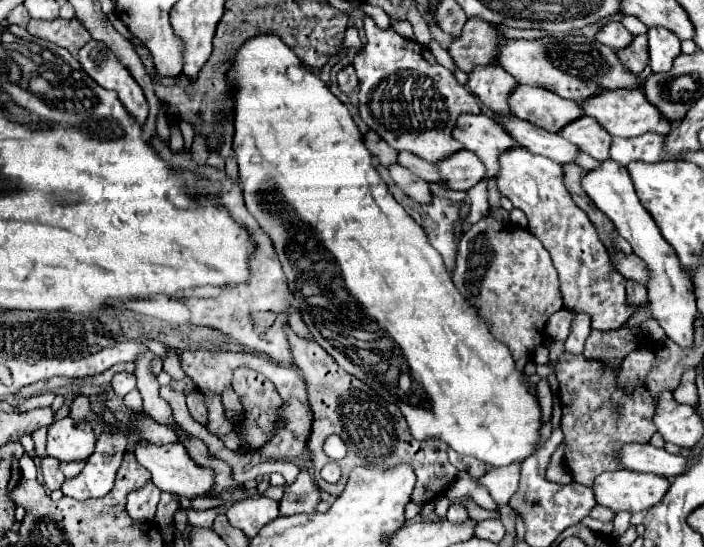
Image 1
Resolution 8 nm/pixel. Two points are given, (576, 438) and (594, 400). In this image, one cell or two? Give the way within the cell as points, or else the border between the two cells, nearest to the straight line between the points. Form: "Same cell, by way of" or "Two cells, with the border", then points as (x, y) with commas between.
Same cell, by way of (584, 398)

